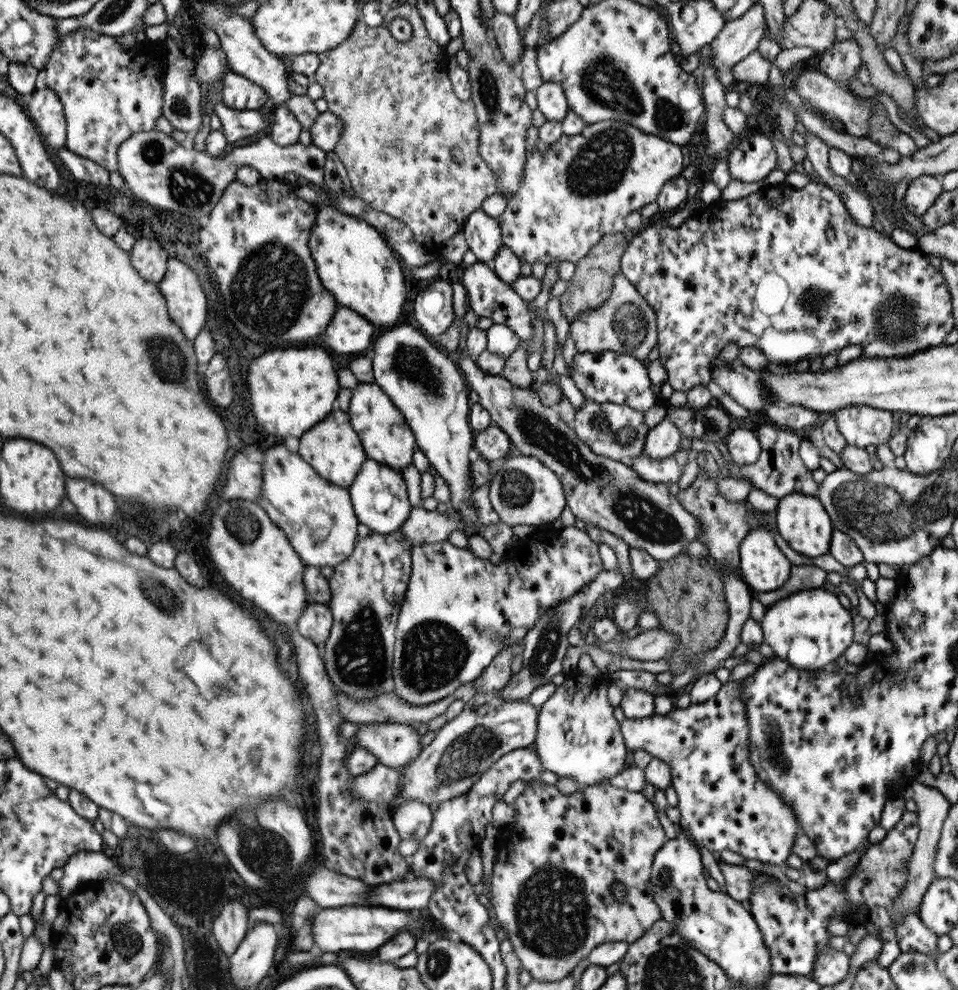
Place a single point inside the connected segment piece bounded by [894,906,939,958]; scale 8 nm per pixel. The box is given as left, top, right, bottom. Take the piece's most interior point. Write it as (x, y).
(911, 936)

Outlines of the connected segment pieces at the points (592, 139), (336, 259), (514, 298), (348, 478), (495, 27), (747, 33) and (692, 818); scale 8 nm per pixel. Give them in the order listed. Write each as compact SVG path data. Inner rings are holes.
M603 121L586 125L579 134L575 134L573 136L562 134L557 141L548 145L547 152L545 152L545 154L538 154L536 150L534 152L527 151L520 185L512 195L508 196L504 211L496 218L502 244L513 252L520 262L525 261L530 265L534 262L542 262L547 265L549 262L553 262L554 260L569 261L575 264L577 260L582 256L585 256L588 250L597 244L597 241L599 241L604 235L612 233L626 234L624 223L625 217L630 212L633 212L634 210L639 211L640 208L645 206L645 204L653 202L657 198L661 187L663 187L668 180L671 180L676 176L680 176L685 164L686 157L681 154L681 147L667 140L663 140L660 137L640 132L637 128L629 126L629 124L625 124L621 121Z
M315 203L316 215L313 228L309 232L307 246L314 262L315 272L321 281L323 288L329 291L339 306L347 307L349 310L361 315L368 320L376 330L394 327L397 318L401 316L402 306L405 300L405 284L403 283L403 272L401 261L395 252L385 244L377 230L369 226L365 221L357 217L340 213L330 204Z
M475 261L471 265L467 265L461 272L461 284L466 292L466 303L469 312L477 318L484 316L491 318L493 323L508 326L523 342L531 340L533 328L535 325L531 323L533 316L527 310L525 301L513 292L513 289L492 271L490 264Z
M331 412L321 420L306 430L303 436L298 438L299 444L297 454L316 472L318 475L331 484L336 484L343 488L353 482L355 475L359 472L361 464L366 459L366 454L362 449L360 438L351 428L347 412Z
M495 12L491 17L491 28L502 59L513 67L524 52L522 38L512 15Z
M756 2L747 12L732 21L724 21L718 36L708 44L710 63L721 84L735 80L732 66L753 52L759 40L767 35L763 7Z
M742 680L722 683L713 698L699 704L690 704L687 708L675 707L667 715L623 719L620 723L620 733L630 753L645 750L652 758L660 758L668 764L670 786L676 793L676 809L679 811L681 824L696 844L713 853L728 850L743 859L783 866L791 854L795 835L801 832L790 808L782 803L778 792L757 780L756 772L749 764L749 727L741 698Z

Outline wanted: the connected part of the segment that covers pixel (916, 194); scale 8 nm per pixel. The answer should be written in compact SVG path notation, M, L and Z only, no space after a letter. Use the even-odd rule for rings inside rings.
M922 175L908 182L902 203L907 212L921 216L941 192L941 182L933 175Z

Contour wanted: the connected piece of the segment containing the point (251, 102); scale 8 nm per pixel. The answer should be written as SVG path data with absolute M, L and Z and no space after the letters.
M227 71L220 82L221 102L227 108L258 111L267 101L267 95L260 86L235 72Z

